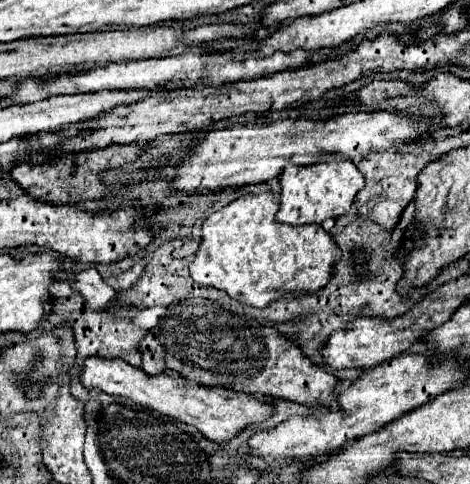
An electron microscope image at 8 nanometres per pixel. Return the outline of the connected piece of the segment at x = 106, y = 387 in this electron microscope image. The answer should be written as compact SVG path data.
M88 357L82 371L82 385L88 389L98 387L100 391L108 395L128 397L142 407L154 409L162 415L170 415L186 425L196 427L206 439L212 439L216 443L222 443L222 441L228 443L230 439L238 435L238 431L244 431L250 425L256 427L274 413L274 407L270 403L256 399L248 393L238 393L238 391L230 391L222 387L202 387L194 381L182 379L176 371L164 371L162 375L152 377L122 359Z

